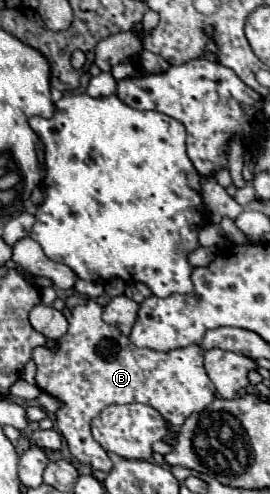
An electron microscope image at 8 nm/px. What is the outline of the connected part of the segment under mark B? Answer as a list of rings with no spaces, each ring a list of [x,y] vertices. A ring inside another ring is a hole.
[[[68,296],[66,298],[66,308],[64,316],[68,320],[68,332],[56,340],[56,348],[36,348],[34,350],[34,362],[38,366],[36,382],[38,388],[56,396],[62,400],[62,408],[56,412],[56,426],[62,432],[62,436],[68,442],[70,452],[88,466],[94,466],[96,470],[110,472],[112,460],[108,458],[106,450],[92,440],[90,434],[90,422],[100,414],[102,408],[110,404],[130,404],[130,402],[140,402],[148,404],[154,410],[162,414],[166,422],[172,424],[170,432],[176,434],[182,422],[192,414],[192,412],[202,412],[212,400],[214,400],[214,384],[210,382],[204,362],[202,362],[202,348],[200,346],[184,346],[178,350],[168,350],[168,352],[156,352],[156,350],[146,350],[134,346],[128,336],[124,336],[116,326],[110,326],[102,320],[104,306],[98,304],[92,298],[86,296]]]

